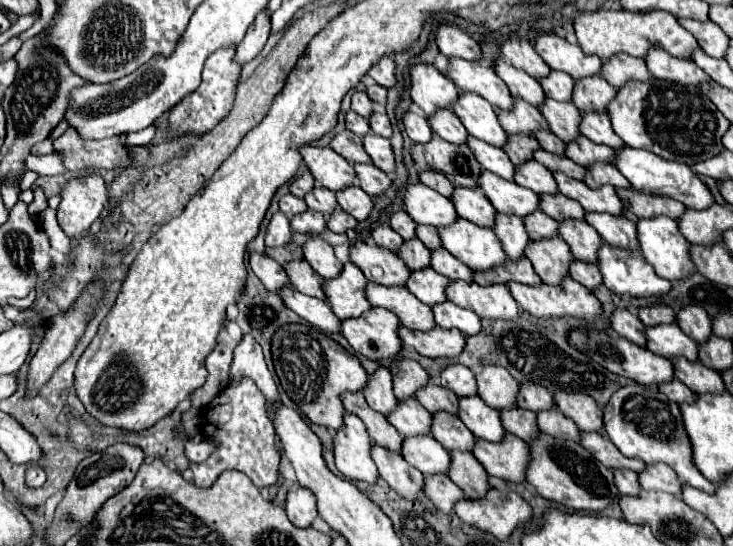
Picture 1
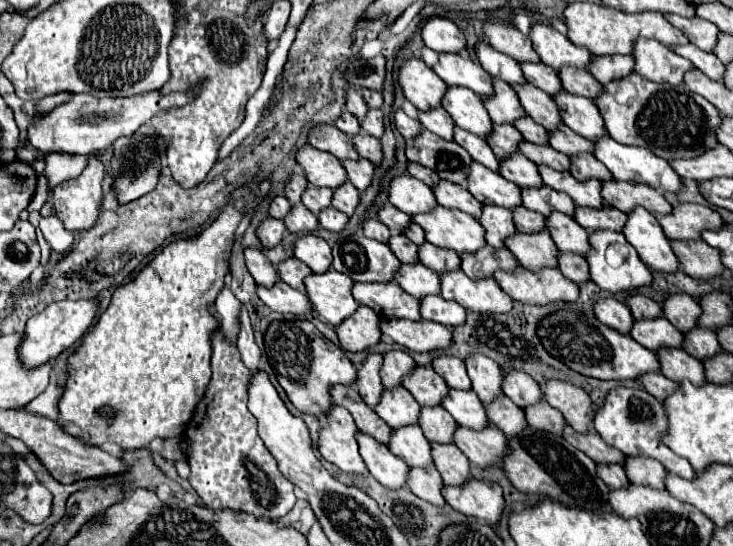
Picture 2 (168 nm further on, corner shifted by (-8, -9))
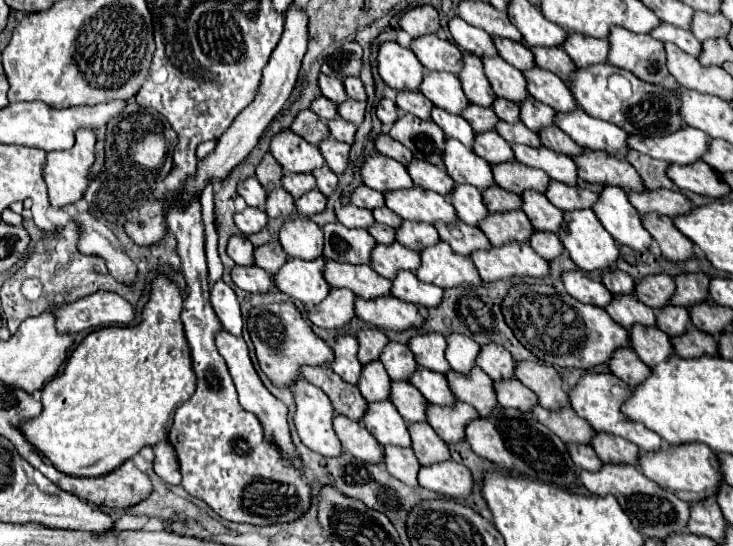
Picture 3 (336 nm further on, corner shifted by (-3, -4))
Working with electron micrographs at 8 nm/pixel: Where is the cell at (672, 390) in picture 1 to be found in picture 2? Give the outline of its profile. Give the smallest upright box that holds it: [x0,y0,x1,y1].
[639,373,677,401]

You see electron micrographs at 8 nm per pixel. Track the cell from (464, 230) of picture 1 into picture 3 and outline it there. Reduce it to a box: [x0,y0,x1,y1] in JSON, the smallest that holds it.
[384,186,458,224]

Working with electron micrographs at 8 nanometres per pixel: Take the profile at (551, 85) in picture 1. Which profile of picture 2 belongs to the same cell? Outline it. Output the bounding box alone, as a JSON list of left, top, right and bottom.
[521,63,563,97]

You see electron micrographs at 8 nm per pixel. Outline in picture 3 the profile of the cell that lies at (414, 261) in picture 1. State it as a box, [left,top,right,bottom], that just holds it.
[368,224,394,244]

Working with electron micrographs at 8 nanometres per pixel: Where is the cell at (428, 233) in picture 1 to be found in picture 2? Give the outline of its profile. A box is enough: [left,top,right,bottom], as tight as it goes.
[405,223,427,245]

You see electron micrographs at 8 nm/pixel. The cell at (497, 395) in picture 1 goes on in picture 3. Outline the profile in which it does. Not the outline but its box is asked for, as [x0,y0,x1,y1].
[446,334,480,372]

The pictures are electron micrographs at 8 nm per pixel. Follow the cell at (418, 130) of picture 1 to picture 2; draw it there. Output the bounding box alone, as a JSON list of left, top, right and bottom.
[395,111,423,141]

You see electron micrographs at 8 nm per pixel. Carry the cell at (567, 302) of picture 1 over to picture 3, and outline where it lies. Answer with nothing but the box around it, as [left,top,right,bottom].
[470,242,548,282]

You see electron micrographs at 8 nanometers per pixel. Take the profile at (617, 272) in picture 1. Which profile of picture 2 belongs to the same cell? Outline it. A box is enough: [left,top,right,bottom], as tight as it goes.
[587,231,653,293]

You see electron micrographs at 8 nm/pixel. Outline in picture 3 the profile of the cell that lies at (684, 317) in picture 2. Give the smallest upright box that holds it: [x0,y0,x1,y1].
[634,274,674,310]

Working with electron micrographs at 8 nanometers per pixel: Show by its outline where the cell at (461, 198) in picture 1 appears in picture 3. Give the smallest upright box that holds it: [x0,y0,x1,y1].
[406,158,454,194]

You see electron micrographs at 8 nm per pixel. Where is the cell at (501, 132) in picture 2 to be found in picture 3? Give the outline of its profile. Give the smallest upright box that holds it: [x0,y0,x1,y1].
[460,104,498,132]

